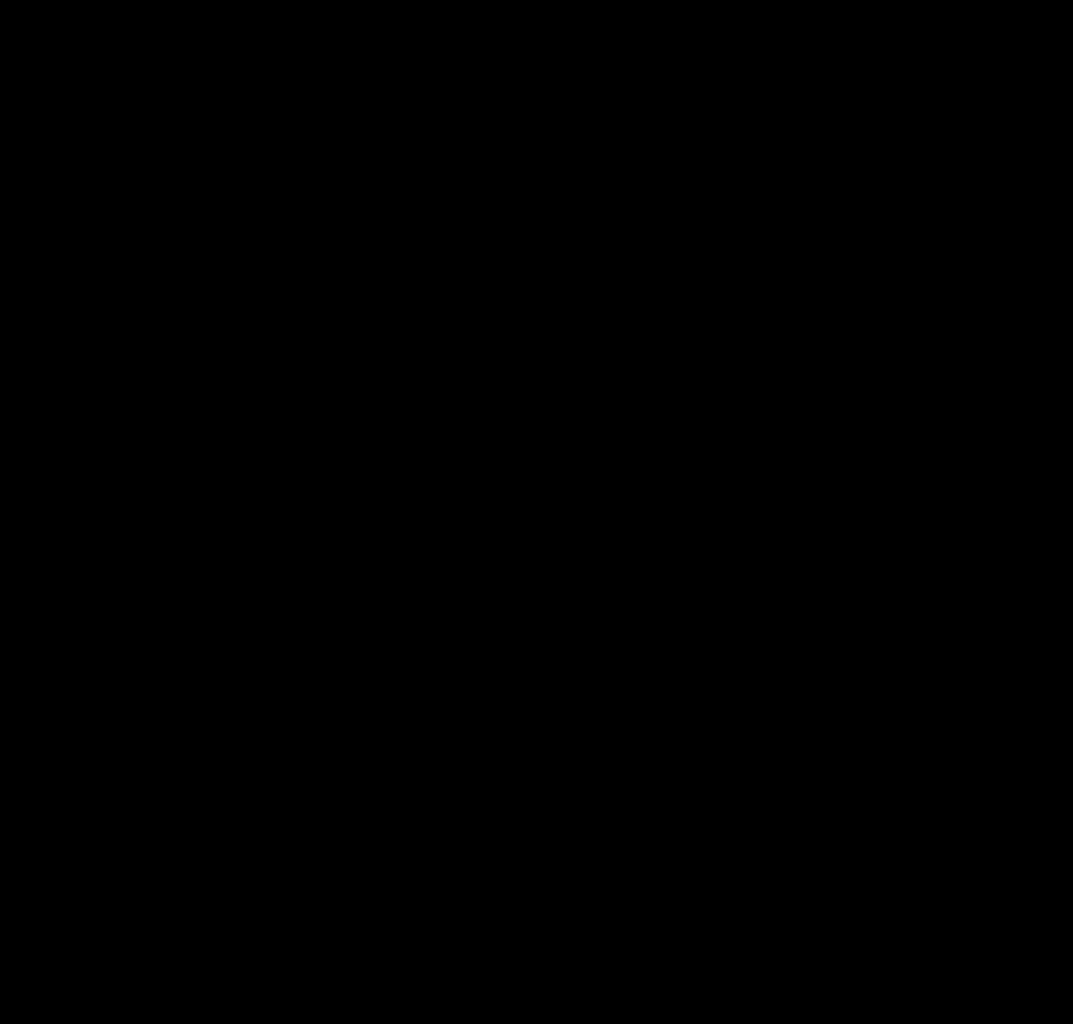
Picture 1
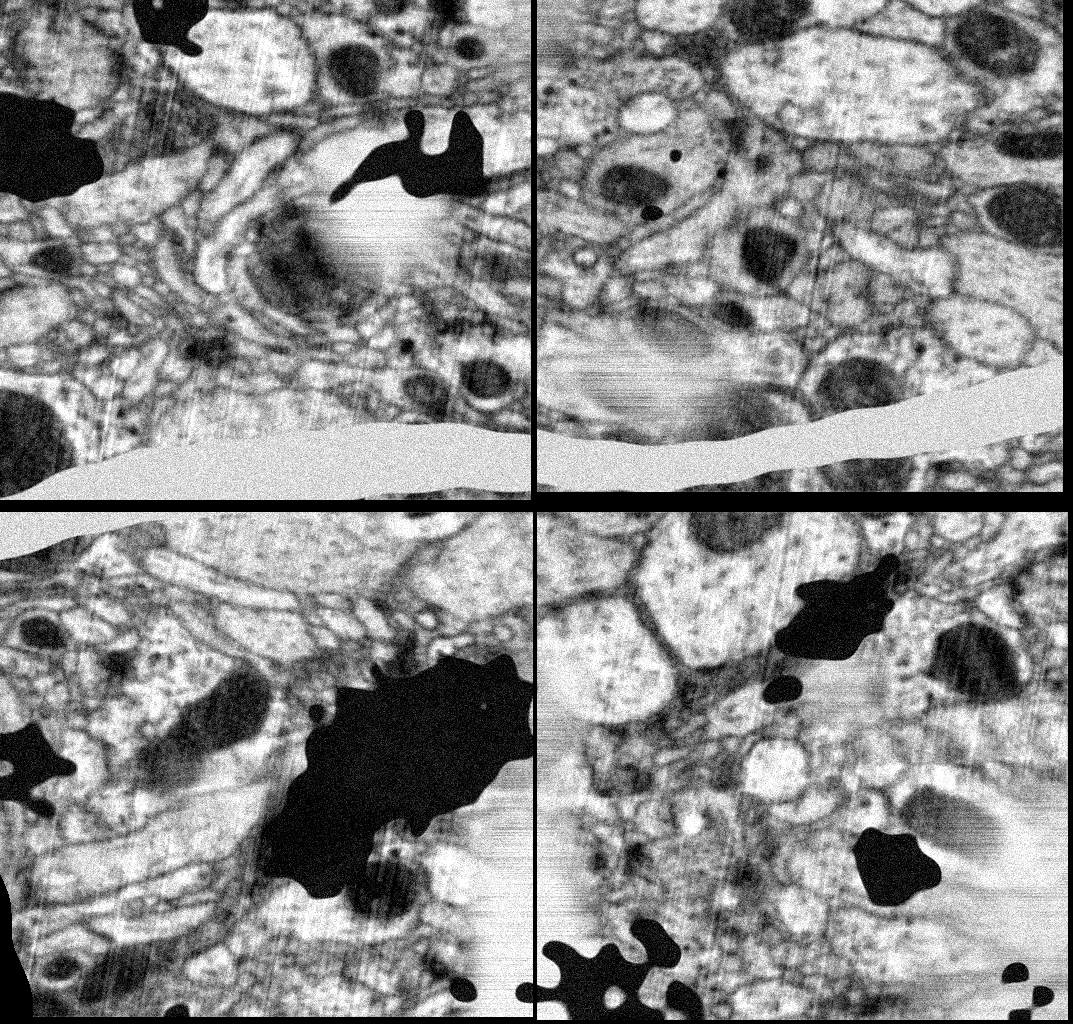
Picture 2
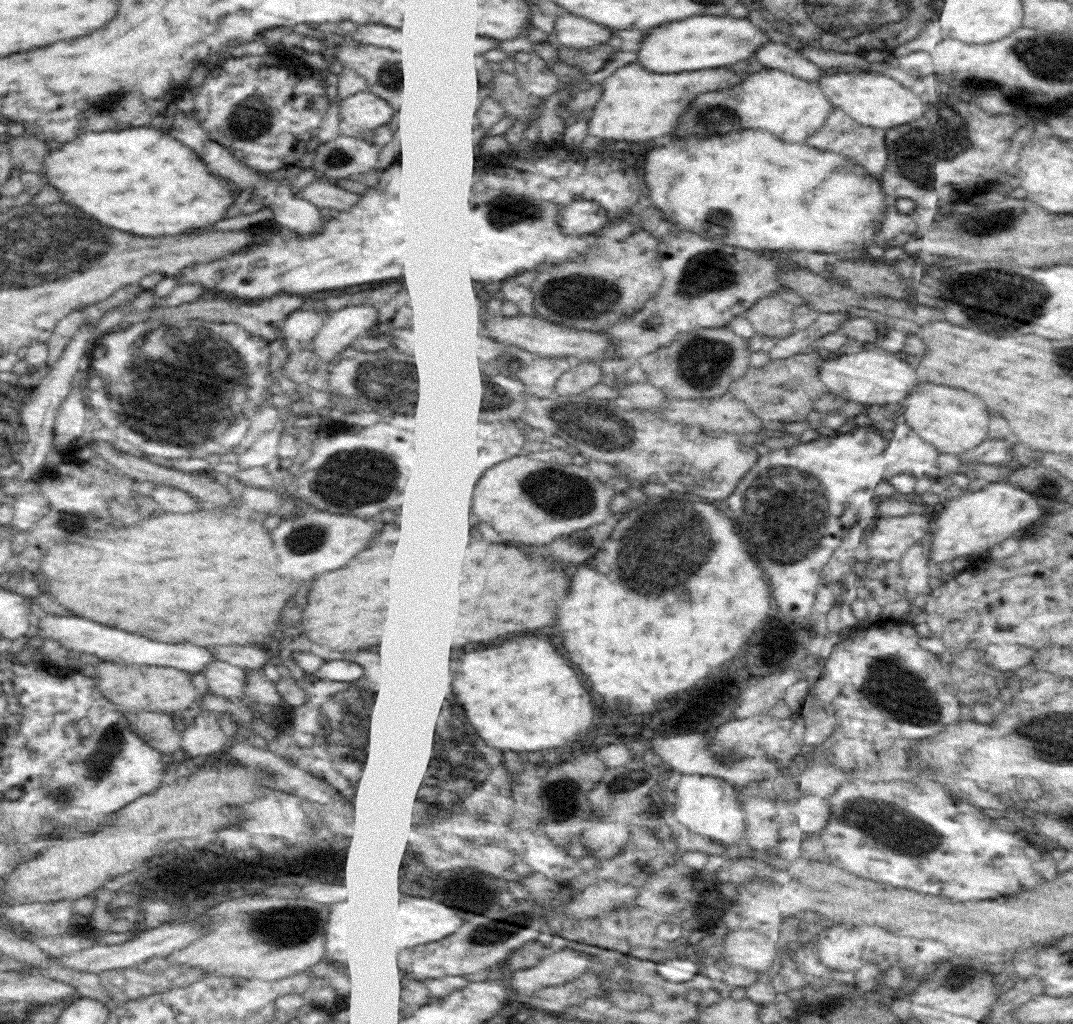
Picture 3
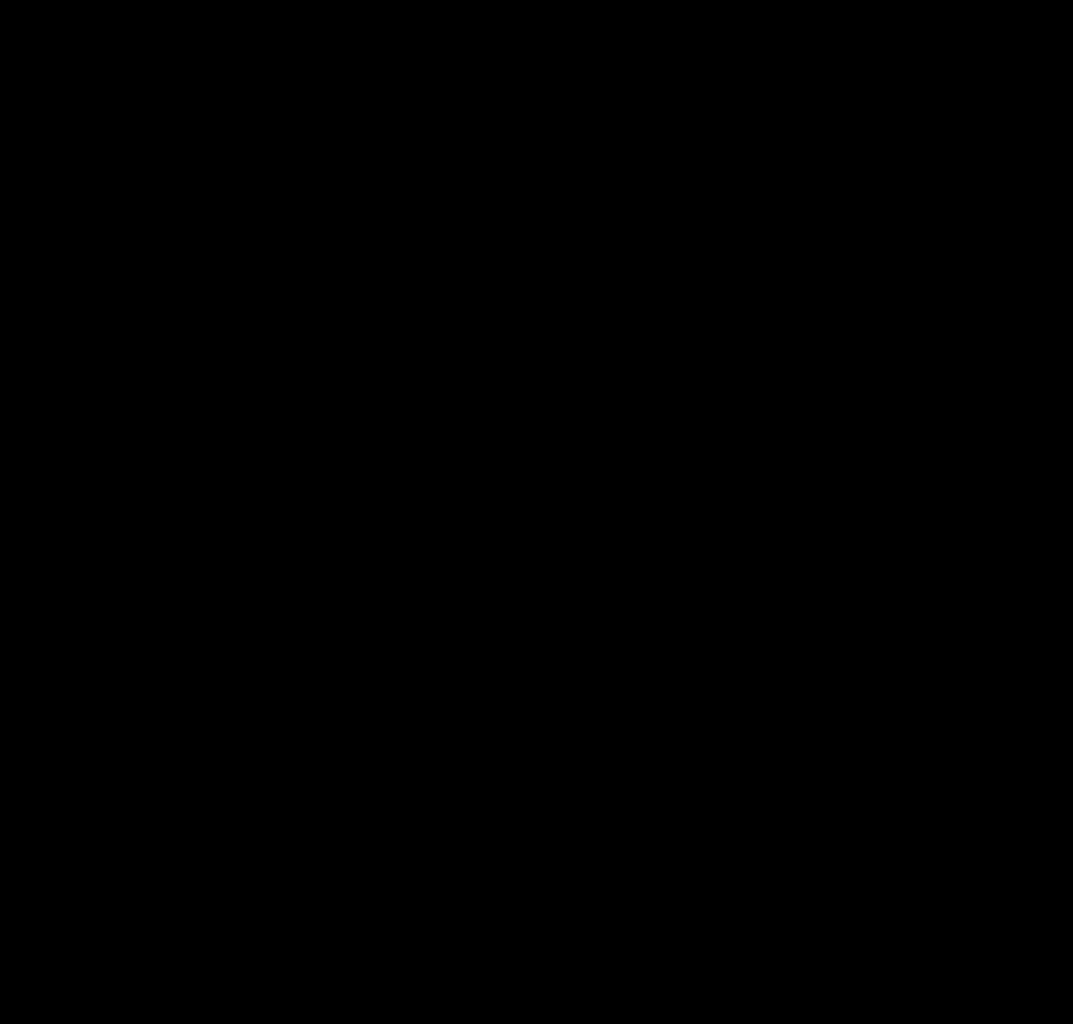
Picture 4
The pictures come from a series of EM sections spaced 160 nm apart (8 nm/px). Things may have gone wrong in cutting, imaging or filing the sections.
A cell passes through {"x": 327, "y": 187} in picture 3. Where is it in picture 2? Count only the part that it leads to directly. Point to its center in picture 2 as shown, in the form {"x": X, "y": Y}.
{"x": 437, "y": 80}

